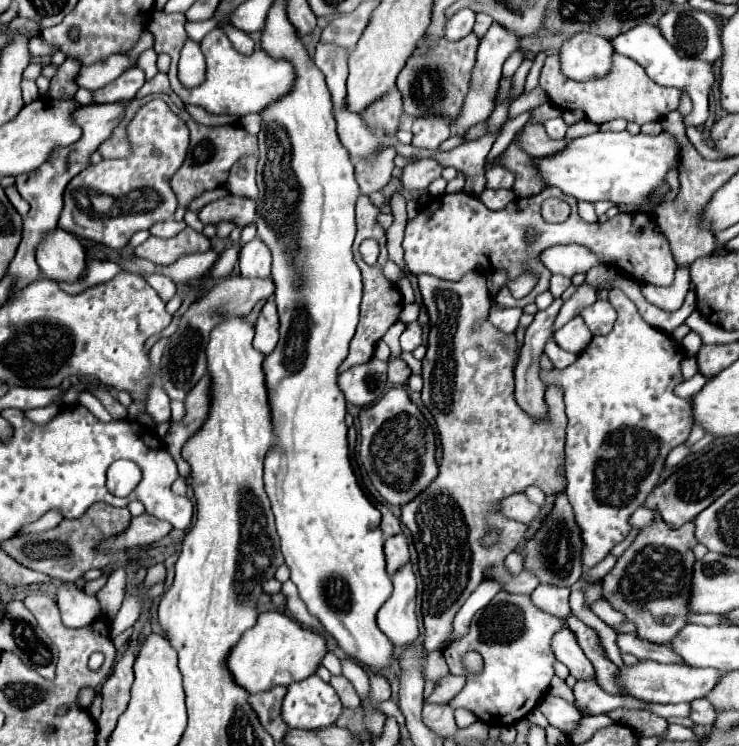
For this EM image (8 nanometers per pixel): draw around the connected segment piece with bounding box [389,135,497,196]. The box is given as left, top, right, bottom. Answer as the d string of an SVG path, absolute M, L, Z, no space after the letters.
M497 135L475 139L475 141L465 141L459 147L451 151L423 151L413 145L403 145L399 143L397 137L393 137L393 143L389 147L395 147L395 151L403 157L433 157L441 167L455 167L459 173L467 177L463 191L479 196L485 189L485 167L487 167L487 155L491 151L491 145Z

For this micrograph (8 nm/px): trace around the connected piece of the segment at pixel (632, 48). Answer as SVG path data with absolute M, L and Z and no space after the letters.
M641 23L641 27L633 27L633 31L627 31L625 35L617 35L617 39L613 39L611 43L613 43L615 53L621 53L621 55L637 61L655 83L659 83L663 87L685 89L691 95L693 111L685 117L685 127L701 127L707 121L707 117L709 117L709 91L715 81L713 71L711 71L711 63L679 57L677 51L665 41L665 37L661 35L661 31L655 25Z

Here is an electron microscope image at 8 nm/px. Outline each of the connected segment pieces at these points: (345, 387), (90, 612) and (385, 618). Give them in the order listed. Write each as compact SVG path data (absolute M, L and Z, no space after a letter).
M371 359L365 365L357 365L339 375L339 387L345 393L347 403L363 409L377 401L385 393L387 363Z
M67 583L59 589L57 605L65 627L85 627L99 617L99 601L79 591L73 583Z
M411 563L399 567L393 577L393 593L377 613L377 627L391 639L397 647L407 647L417 641L417 617L415 617L415 595L417 579Z

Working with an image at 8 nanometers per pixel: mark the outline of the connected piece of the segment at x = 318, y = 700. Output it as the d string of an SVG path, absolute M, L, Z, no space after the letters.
M317 675L287 687L281 717L289 729L321 729L336 723L343 710L337 691Z

